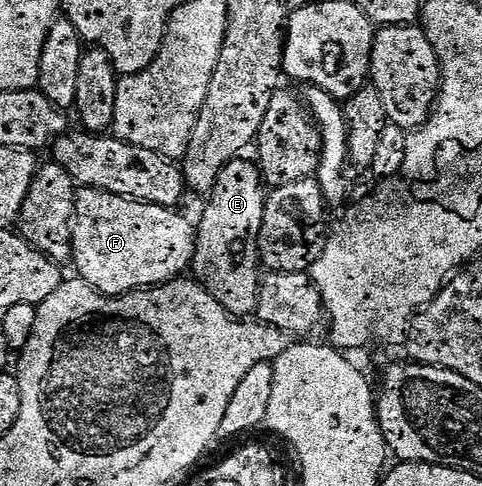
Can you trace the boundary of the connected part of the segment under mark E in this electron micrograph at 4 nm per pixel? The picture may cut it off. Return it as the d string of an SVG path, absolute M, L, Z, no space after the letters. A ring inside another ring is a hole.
M234 159L223 167L215 183L209 206L199 221L199 249L209 260L213 281L217 284L221 306L238 319L257 312L257 293L263 276L263 234L267 186L261 170L252 160Z

